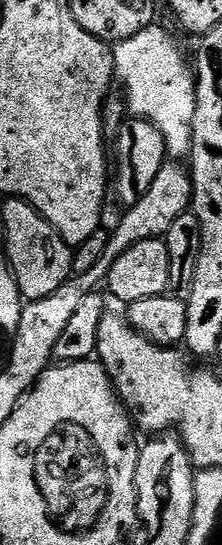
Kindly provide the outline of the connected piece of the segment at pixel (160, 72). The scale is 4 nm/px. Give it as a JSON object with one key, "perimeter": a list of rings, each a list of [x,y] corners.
{"perimeter":[[[153,26],[150,28],[142,29],[138,34],[134,34],[130,38],[119,41],[115,45],[114,51],[112,53],[114,62],[116,63],[116,76],[119,79],[124,79],[124,93],[122,93],[122,99],[126,105],[127,111],[131,113],[133,117],[149,120],[154,126],[158,126],[158,130],[164,135],[164,141],[166,142],[166,150],[168,151],[168,156],[172,158],[184,158],[189,155],[192,151],[192,123],[194,122],[194,110],[196,109],[196,98],[195,95],[188,94],[188,96],[183,96],[182,93],[176,92],[176,68],[180,68],[184,64],[184,56],[180,53],[180,48],[176,45],[176,40],[167,32],[164,28],[159,28],[159,26]]]}

